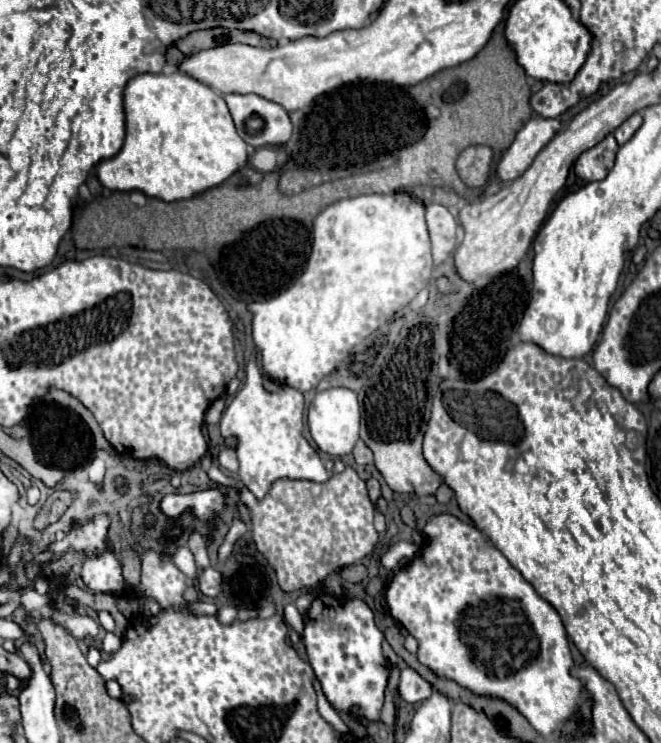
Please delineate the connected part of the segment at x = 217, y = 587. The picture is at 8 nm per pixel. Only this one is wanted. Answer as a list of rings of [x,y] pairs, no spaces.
[[[205,568],[199,576],[199,590],[205,596],[217,598],[221,594],[221,572],[215,568]]]

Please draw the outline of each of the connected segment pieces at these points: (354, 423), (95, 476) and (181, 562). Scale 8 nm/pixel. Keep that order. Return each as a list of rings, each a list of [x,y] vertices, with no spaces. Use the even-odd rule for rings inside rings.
[[[329,388],[323,392],[317,392],[313,402],[307,410],[309,430],[315,440],[315,444],[327,452],[329,456],[345,456],[353,450],[355,442],[359,440],[359,422],[361,422],[361,410],[357,402],[357,394],[349,388]]]
[[[93,458],[91,464],[89,464],[89,478],[91,478],[93,482],[101,484],[103,476],[105,476],[105,462],[103,462],[101,458]]]
[[[187,546],[175,550],[175,554],[173,554],[173,562],[175,562],[175,566],[177,566],[189,580],[195,580],[195,578],[197,578],[197,568],[195,568],[193,556],[191,556],[191,552],[189,552]]]

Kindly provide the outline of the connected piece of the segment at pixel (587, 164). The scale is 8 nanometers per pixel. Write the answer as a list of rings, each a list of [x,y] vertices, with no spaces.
[[[613,134],[605,136],[597,146],[583,152],[575,162],[575,174],[585,182],[603,180],[607,172],[613,168],[617,152],[617,140]]]

